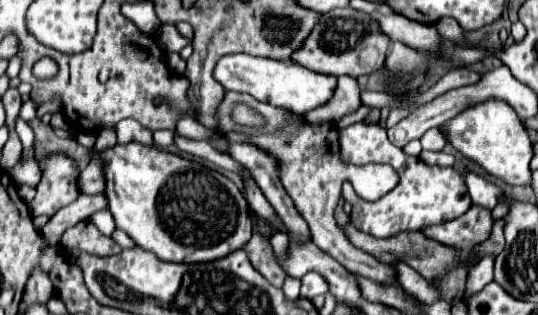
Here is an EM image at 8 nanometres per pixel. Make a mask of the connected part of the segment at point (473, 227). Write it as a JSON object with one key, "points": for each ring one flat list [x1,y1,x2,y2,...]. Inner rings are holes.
{"points":[[472,206,466,214,462,214,458,220,450,220,446,224,440,224,438,228,426,228,426,236,458,248,458,260,466,260,470,250,486,240,492,230,492,216,490,210]]}

